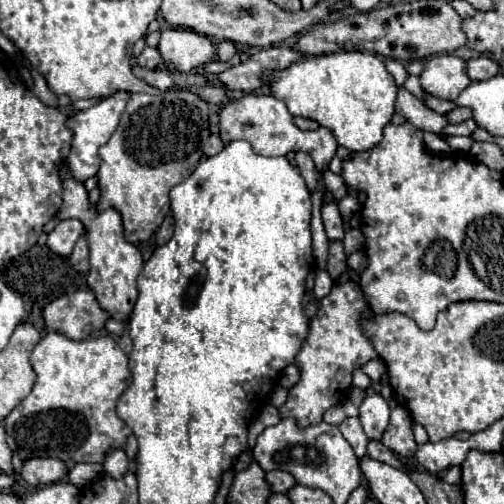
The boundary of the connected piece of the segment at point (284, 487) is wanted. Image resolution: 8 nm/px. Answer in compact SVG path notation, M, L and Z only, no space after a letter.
M280 469L266 473L266 479L276 493L288 493L296 485L296 479L288 471L280 471Z

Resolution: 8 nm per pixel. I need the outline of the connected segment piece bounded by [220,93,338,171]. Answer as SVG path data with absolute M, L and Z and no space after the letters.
M252 93L244 95L242 99L230 101L220 109L220 139L224 145L244 139L254 147L254 151L258 151L258 155L288 155L290 151L304 151L314 159L318 171L328 167L330 159L336 155L338 149L338 143L328 129L320 127L318 131L302 131L294 125L286 103L272 95Z

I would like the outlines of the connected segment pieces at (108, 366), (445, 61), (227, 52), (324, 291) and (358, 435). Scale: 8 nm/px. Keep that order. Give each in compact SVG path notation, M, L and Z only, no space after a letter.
M48 331L42 341L34 347L30 363L36 373L36 383L30 395L4 419L8 447L22 459L28 457L56 457L62 461L76 463L104 463L104 457L112 449L122 449L126 439L132 435L130 427L116 415L116 403L130 385L128 357L122 353L118 343L104 335L86 341L70 341L62 333Z
M434 55L426 59L420 85L430 95L454 101L470 85L466 75L466 61L456 55Z
M222 41L220 45L218 45L218 59L220 61L230 61L234 55L236 55L236 47L234 47L234 43L230 43L230 41Z
M318 269L318 273L316 273L316 283L314 283L314 297L320 301L322 297L326 297L328 293L330 293L330 289L332 289L332 279L330 279L330 275L326 273L326 271L322 271L322 269Z
M348 417L348 419L344 419L342 425L340 425L340 431L342 431L344 439L352 445L356 457L362 459L362 457L366 455L368 437L366 437L366 433L364 433L364 429L362 429L360 419L358 419L358 417Z

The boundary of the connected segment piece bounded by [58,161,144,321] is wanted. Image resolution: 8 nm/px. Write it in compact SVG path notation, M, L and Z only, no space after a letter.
M66 161L58 163L58 175L62 179L62 199L64 199L58 217L60 219L80 219L86 229L86 239L88 239L88 247L90 247L88 287L94 291L94 295L104 311L108 311L114 319L126 321L128 315L132 313L134 301L138 297L136 279L144 265L142 255L132 243L128 243L124 239L124 227L122 227L122 217L120 217L118 209L98 211L96 205L90 203L84 183L76 181L74 175L70 175Z

